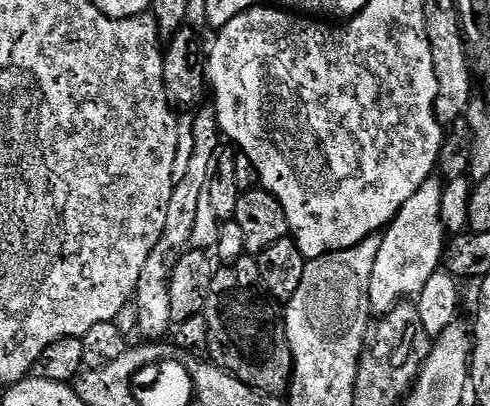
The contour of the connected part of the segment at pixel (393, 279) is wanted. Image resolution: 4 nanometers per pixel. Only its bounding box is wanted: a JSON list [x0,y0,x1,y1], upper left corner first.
[369,177,446,316]

